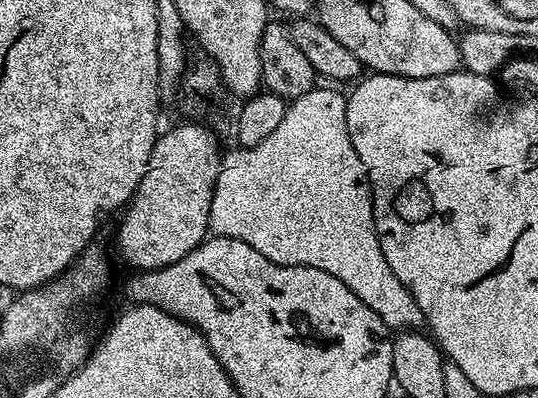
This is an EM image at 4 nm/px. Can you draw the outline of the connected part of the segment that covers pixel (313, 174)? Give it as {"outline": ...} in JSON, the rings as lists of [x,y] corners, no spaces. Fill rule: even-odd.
{"outline":[[[315,86],[308,94],[300,94],[300,98],[287,103],[284,118],[268,138],[255,148],[234,146],[223,155],[212,194],[209,231],[248,242],[252,250],[260,250],[264,258],[277,264],[299,264],[332,274],[391,330],[421,329],[426,319],[420,306],[416,306],[416,298],[396,278],[392,266],[388,266],[388,258],[384,258],[384,250],[380,250],[374,225],[374,193],[370,191],[364,162],[360,162],[360,154],[352,147],[352,138],[348,138],[346,96],[334,88],[337,87]]]}

